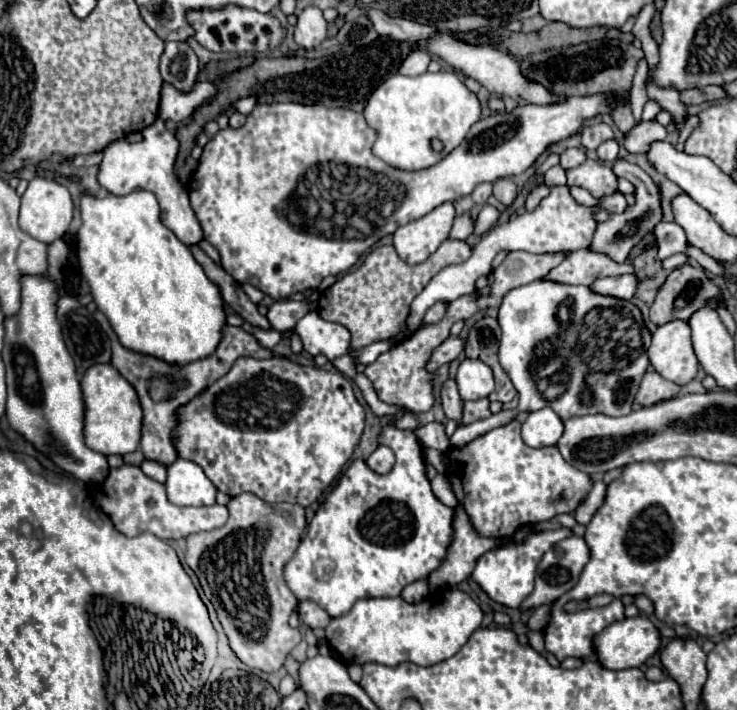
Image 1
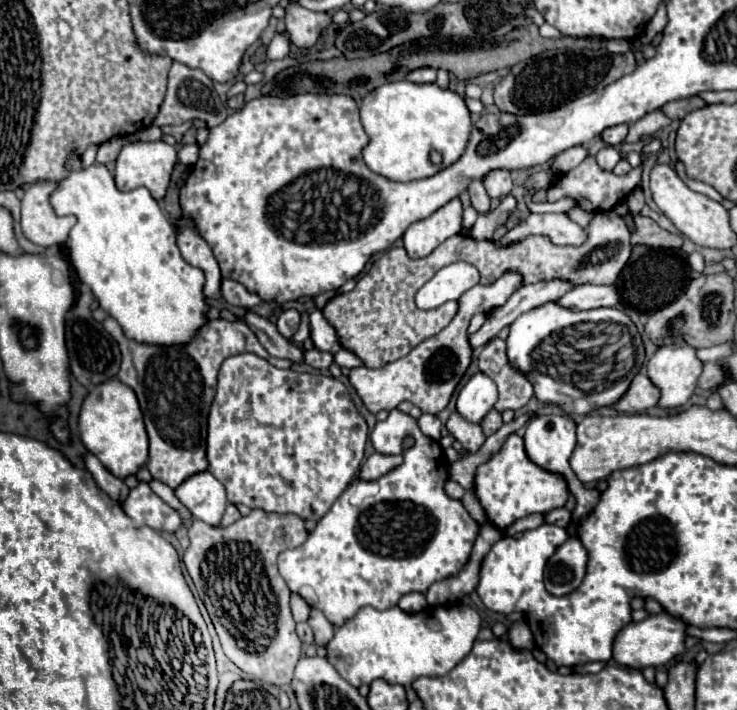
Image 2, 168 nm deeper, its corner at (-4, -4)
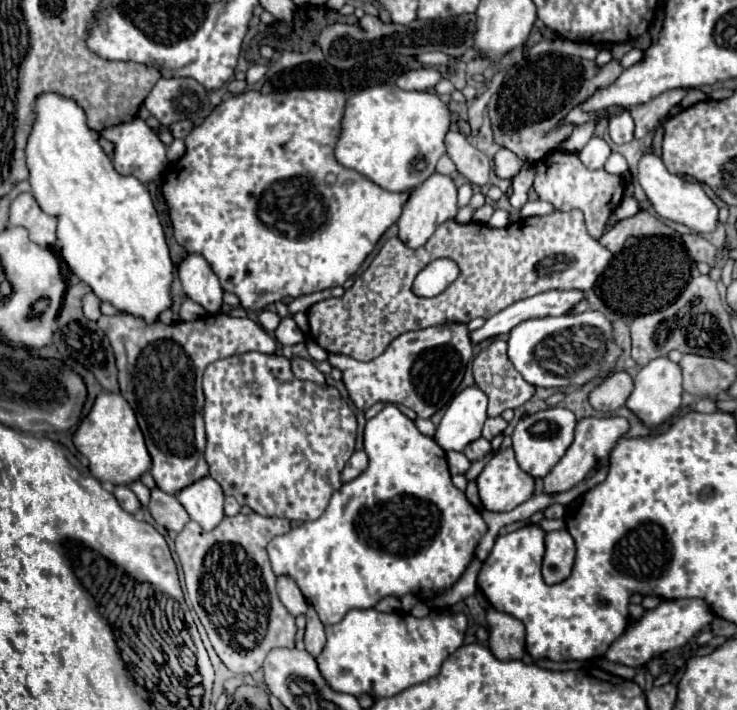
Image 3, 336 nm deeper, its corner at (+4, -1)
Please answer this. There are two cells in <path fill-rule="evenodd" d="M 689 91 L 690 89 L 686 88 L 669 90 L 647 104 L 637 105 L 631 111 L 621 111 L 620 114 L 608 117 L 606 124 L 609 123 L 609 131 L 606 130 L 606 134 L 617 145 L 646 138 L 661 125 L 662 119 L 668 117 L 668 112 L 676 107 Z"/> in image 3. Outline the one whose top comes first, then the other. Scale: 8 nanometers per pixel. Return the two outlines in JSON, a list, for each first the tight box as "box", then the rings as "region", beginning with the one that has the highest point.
[{"box":[630,88,690,139],"region":[[[686,88],[669,90],[647,104],[632,108],[630,113],[634,123],[634,139],[643,139],[652,134],[661,125],[662,119],[668,117],[668,112],[676,107],[689,91],[690,89]]]},{"box":[606,111,634,145],"region":[[[621,111],[620,114],[608,117],[609,131],[606,134],[614,144],[622,145],[632,142],[634,139],[634,123],[630,111]]]}]

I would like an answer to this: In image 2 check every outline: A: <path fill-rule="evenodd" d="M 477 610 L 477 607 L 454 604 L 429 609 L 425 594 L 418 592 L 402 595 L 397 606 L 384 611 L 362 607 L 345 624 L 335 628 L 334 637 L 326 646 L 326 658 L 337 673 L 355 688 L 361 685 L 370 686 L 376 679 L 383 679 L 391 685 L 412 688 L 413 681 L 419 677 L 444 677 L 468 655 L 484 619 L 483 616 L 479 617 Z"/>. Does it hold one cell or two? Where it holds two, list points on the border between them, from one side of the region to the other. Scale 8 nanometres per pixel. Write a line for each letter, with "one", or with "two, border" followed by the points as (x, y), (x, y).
A: two, border (395, 606), (398, 606), (405, 612), (419, 612), (428, 609)

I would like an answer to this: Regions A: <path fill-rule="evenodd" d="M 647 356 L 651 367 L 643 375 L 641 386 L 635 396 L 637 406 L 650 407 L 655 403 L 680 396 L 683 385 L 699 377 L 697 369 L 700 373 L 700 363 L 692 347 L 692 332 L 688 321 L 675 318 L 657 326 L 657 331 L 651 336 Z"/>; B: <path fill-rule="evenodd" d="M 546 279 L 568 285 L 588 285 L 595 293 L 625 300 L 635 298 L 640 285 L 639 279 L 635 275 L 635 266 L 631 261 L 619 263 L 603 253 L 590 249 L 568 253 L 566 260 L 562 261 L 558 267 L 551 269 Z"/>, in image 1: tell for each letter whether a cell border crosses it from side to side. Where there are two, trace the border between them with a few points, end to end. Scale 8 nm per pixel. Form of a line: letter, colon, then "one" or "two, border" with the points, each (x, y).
A: two, border (651, 368), (654, 368), (668, 380), (682, 386)
B: two, border (634, 274), (626, 273), (616, 276), (604, 276), (595, 280), (590, 285)

